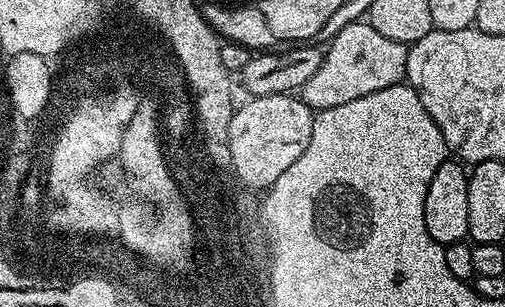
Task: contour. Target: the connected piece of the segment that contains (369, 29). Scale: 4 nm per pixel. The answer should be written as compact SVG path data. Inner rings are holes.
M368 21L351 23L327 43L319 69L301 87L299 98L314 112L319 112L347 105L347 101L367 97L367 93L379 93L379 89L387 89L405 79L408 52L406 44L383 37Z

